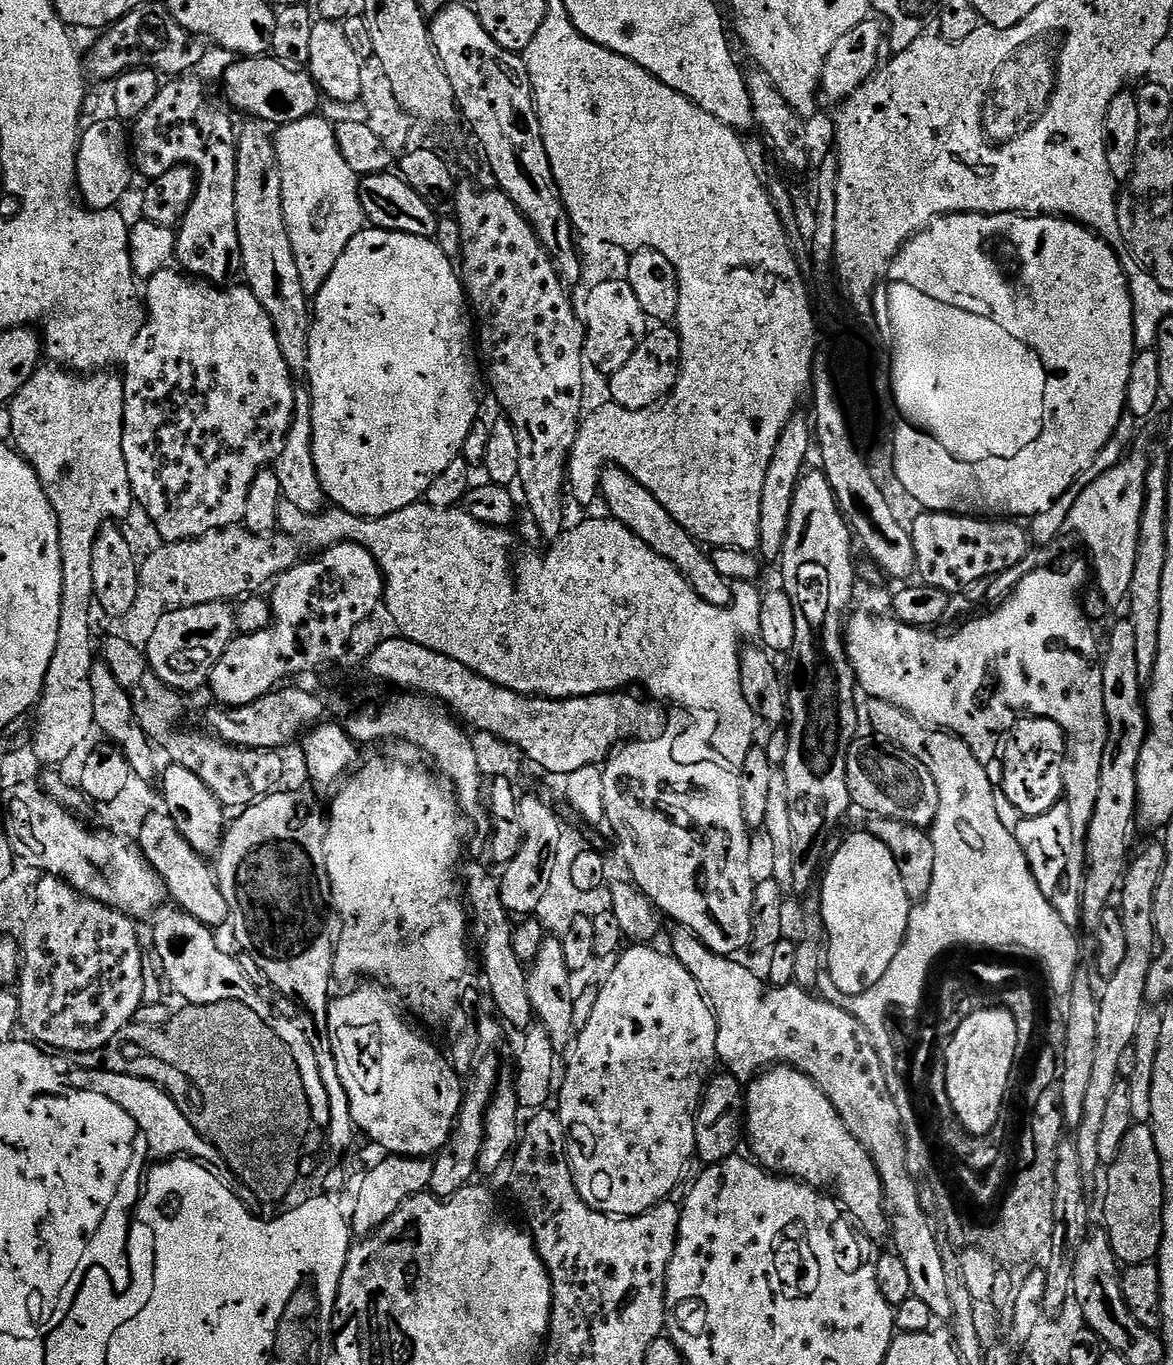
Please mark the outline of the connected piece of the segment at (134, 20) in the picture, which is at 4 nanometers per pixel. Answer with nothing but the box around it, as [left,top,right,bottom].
[86,6,205,82]

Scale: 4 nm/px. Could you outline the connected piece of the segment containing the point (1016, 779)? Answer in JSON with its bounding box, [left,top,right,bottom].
[996,719,1067,818]

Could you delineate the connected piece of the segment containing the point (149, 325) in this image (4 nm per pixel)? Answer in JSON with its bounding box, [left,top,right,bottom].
[122,266,297,543]

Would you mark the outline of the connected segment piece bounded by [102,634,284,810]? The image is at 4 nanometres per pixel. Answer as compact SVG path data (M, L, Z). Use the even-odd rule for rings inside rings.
M118 635L105 640L102 646L103 663L111 668L119 685L131 702L135 722L147 734L149 741L160 744L168 760L196 774L227 809L248 807L269 795L284 772L284 762L279 751L273 749L233 748L215 736L203 732L176 732L178 720L184 710L183 697L175 688L162 683L148 667L143 651L125 637Z

